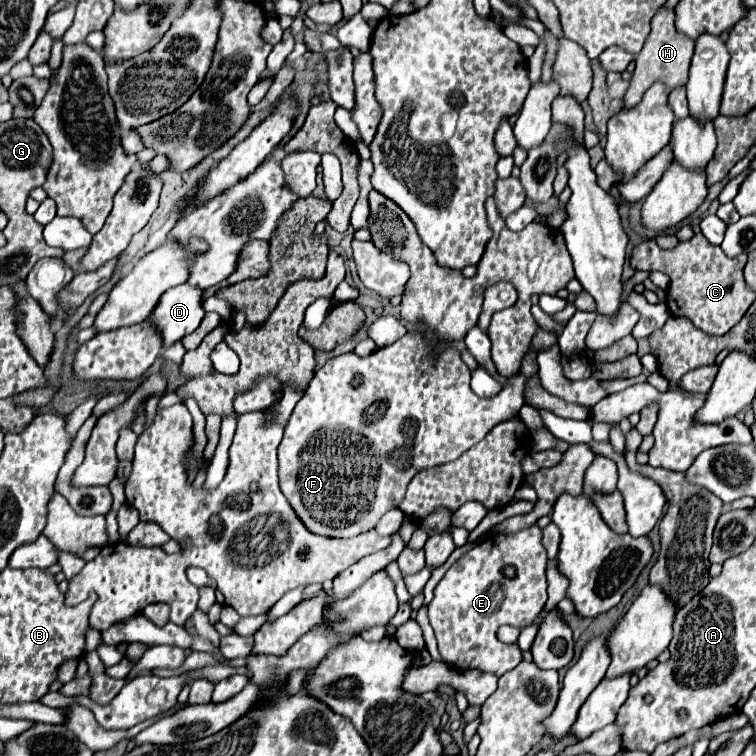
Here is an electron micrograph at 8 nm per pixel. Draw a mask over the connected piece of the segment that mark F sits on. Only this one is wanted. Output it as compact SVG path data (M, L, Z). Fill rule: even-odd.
M405 334L403 338L399 338L395 344L391 346L385 346L385 348L379 348L375 354L371 356L357 356L355 352L347 352L347 354L339 354L339 356L333 356L325 362L325 366L321 370L317 370L317 374L313 376L303 400L299 400L299 404L295 406L293 414L291 414L291 422L285 426L285 436L279 444L279 486L281 486L281 492L285 494L285 498L289 500L289 504L293 506L295 514L301 518L301 522L307 526L307 530L311 530L313 534L319 534L319 536L337 536L337 538L351 538L351 536L357 536L361 532L367 532L367 530L373 530L375 524L379 522L379 518L391 510L391 508L397 508L405 496L405 490L407 490L407 484L411 482L411 478L419 472L419 470L425 470L425 468L433 468L433 466L441 466L441 464L447 464L447 462L453 462L455 458L459 458L467 448L471 448L473 444L481 442L485 438L485 434L499 422L505 422L505 420L511 420L513 416L519 414L519 408L523 406L523 376L513 376L509 378L509 384L491 400L483 400L483 398L477 398L477 394L473 394L471 386L469 386L469 378L471 378L471 372L469 368L465 366L465 362L461 360L459 352L449 348L445 350L441 356L433 358L431 356L431 348L425 344L423 336L421 334ZM355 374L363 374L363 384L353 388L351 386L351 380ZM341 438L345 438L345 458L339 456L339 450L341 450Z

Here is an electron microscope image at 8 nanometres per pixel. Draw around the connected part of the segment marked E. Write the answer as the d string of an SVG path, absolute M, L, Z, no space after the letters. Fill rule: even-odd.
M531 526L507 536L491 534L491 538L487 538L485 542L469 550L465 556L461 556L435 586L433 592L435 596L429 604L429 622L435 630L441 658L457 670L477 668L483 672L491 672L495 676L503 676L505 672L513 670L521 662L521 650L517 644L499 642L497 630L503 624L517 628L527 628L533 624L533 620L537 618L537 614L543 610L547 602L545 566L547 566L547 552L541 544L539 526Z

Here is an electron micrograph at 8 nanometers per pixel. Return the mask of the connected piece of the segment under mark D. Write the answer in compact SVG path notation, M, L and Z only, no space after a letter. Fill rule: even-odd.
M189 284L169 288L161 296L157 308L149 314L147 322L151 322L159 330L163 348L169 348L173 342L197 330L205 316L201 302L201 290L191 288Z

